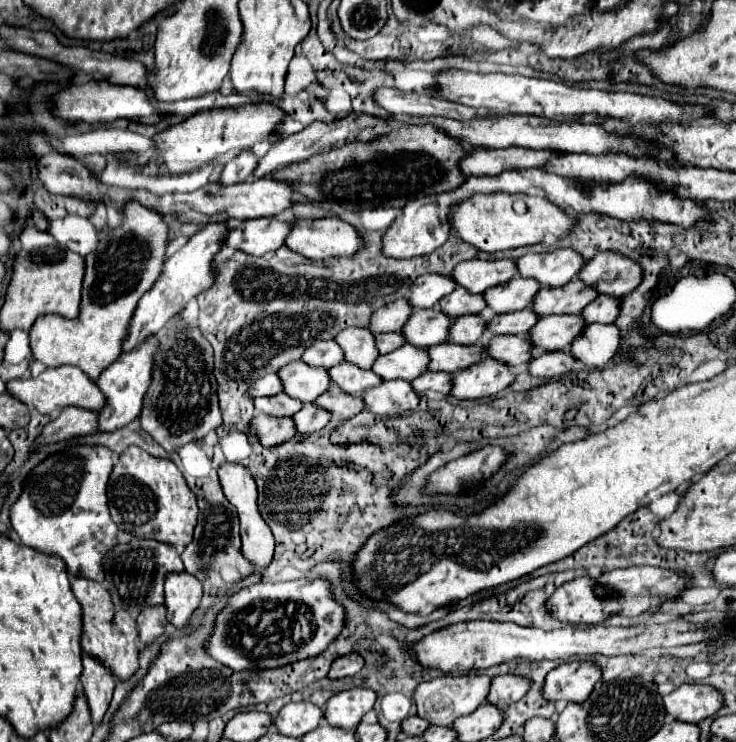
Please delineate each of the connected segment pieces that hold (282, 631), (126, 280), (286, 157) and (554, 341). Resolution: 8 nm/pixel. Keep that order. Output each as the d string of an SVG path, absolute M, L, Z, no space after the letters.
M299 578L289 582L261 580L229 596L215 618L215 628L205 642L207 654L223 666L245 670L281 668L319 656L337 640L345 626L345 608L335 600L331 584L323 578Z
M139 202L123 206L123 224L111 232L99 234L97 250L85 256L89 282L81 292L81 312L75 320L61 316L41 316L31 328L31 350L35 360L47 368L71 364L81 368L91 380L117 360L123 342L129 336L129 322L139 298L159 280L169 244L169 226L165 218Z
M353 112L349 118L343 118L339 122L333 122L333 124L323 124L323 122L313 122L311 126L303 128L301 132L297 134L291 134L287 136L285 140L281 140L281 144L275 144L269 148L269 152L259 160L253 176L255 178L269 178L273 176L277 170L281 170L283 166L291 166L291 164L299 164L303 160L307 160L309 156L313 154L319 154L319 150L331 142L337 142L337 140L345 140L349 132L355 132L355 130L361 130L361 128L373 128L375 132L385 132L385 128L395 128L395 124L391 120L381 120L381 118L375 118L375 116L369 116L369 114L357 114Z
M545 316L529 330L527 340L535 348L543 348L547 352L565 350L577 338L581 328L585 328L585 324L581 324L581 316Z

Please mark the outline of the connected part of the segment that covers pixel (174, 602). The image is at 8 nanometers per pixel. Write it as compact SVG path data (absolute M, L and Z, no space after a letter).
M169 572L165 578L165 608L167 620L177 626L185 628L193 610L199 606L203 594L201 582L189 572Z

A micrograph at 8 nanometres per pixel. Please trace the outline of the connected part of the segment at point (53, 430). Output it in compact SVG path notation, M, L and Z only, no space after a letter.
M65 406L61 410L61 414L43 428L39 444L93 434L93 432L97 432L97 426L99 426L99 412L97 410Z

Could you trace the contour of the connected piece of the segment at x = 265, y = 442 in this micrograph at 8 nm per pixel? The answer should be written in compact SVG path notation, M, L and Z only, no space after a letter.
M255 414L251 420L251 426L255 428L255 436L263 448L281 446L283 442L291 440L297 434L291 418L275 418L275 416L265 416L265 414Z

